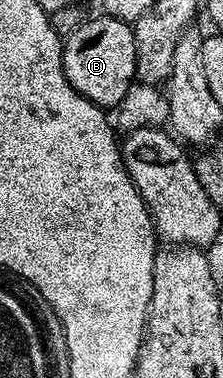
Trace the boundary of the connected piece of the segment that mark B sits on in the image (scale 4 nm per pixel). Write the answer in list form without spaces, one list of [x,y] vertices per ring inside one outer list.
[[[110,17],[102,18],[88,18],[87,22],[81,25],[81,29],[77,29],[77,33],[66,36],[63,44],[63,68],[65,77],[77,93],[81,93],[98,107],[115,109],[118,108],[131,84],[135,82],[135,32],[132,24],[122,23],[119,19]]]

